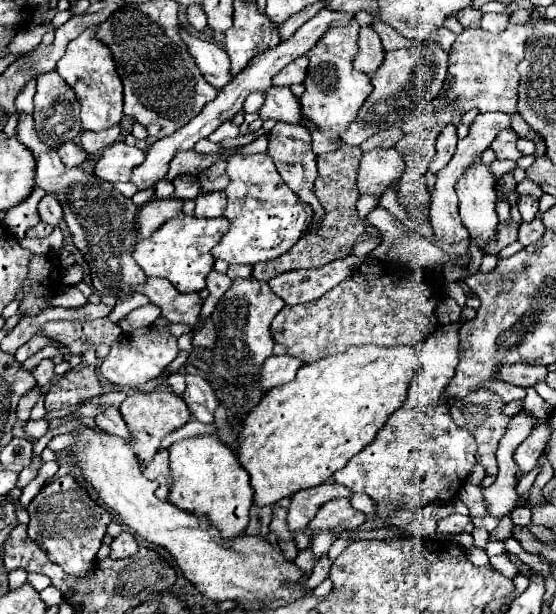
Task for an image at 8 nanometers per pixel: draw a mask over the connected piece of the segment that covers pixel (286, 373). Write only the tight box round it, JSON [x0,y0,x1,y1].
[258,356,302,390]

